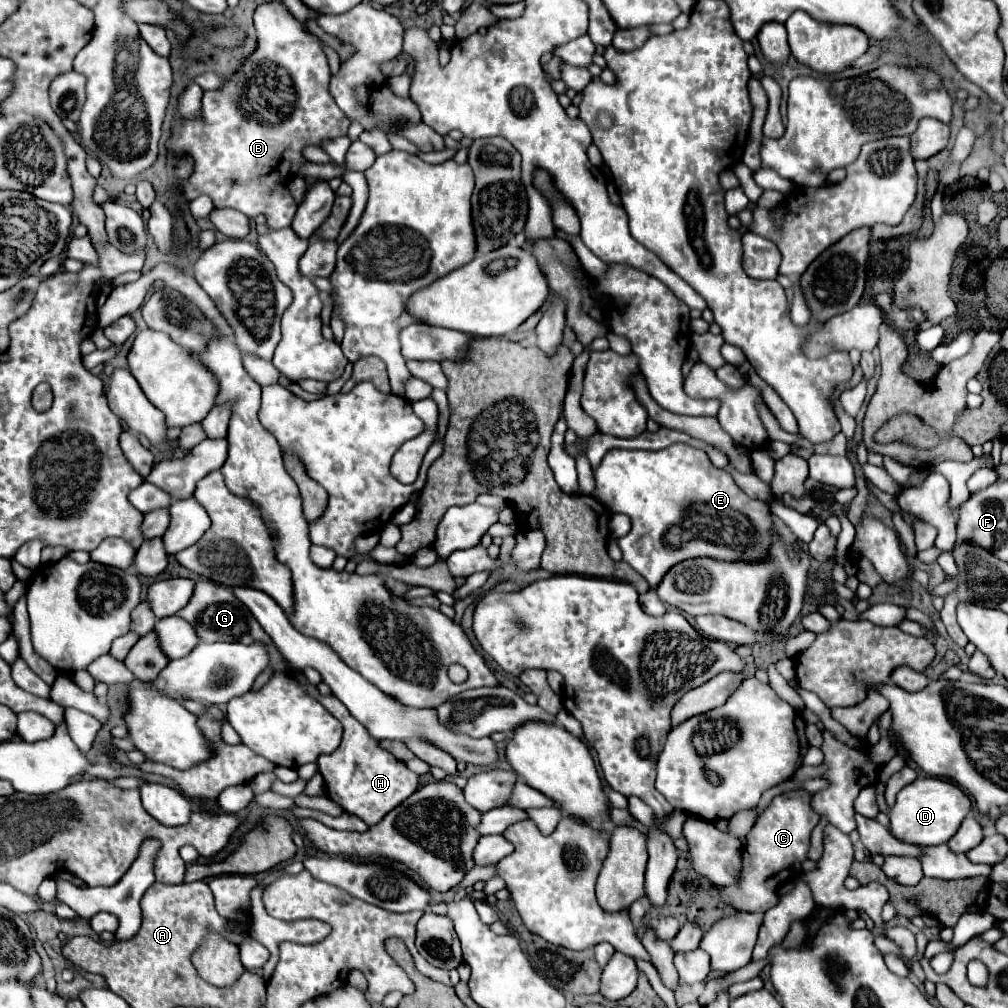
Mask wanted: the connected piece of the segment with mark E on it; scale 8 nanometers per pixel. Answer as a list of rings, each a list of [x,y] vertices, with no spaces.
[[[677,443],[663,451],[609,451],[601,465],[593,471],[595,475],[595,497],[609,507],[611,513],[625,513],[631,517],[631,531],[617,543],[623,551],[623,561],[629,563],[639,575],[655,589],[665,573],[685,561],[697,557],[711,557],[717,561],[765,561],[771,555],[773,539],[773,519],[771,509],[765,501],[747,497],[731,473],[711,465],[707,453],[693,449],[689,445]]]

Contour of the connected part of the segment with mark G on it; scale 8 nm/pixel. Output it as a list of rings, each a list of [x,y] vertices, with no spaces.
[[[199,579],[197,585],[195,585],[191,601],[177,615],[181,619],[185,619],[195,629],[197,637],[203,643],[215,643],[215,641],[237,641],[237,643],[243,643],[243,645],[263,643],[263,645],[269,647],[269,651],[273,649],[269,645],[271,639],[267,637],[267,633],[263,633],[261,625],[255,621],[251,611],[233,595],[233,591],[229,591],[223,585],[215,585],[213,581]]]

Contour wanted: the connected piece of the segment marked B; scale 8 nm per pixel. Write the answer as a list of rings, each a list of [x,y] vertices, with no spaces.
[[[267,1],[267,3],[261,3],[257,9],[255,9],[255,15],[253,15],[253,21],[255,21],[255,29],[257,29],[257,49],[255,53],[247,59],[247,63],[241,67],[241,71],[227,81],[227,85],[223,85],[223,89],[219,89],[219,93],[205,93],[203,95],[203,119],[201,121],[187,121],[187,119],[179,119],[173,127],[173,135],[167,143],[167,149],[171,155],[183,155],[183,153],[189,153],[193,159],[195,159],[195,171],[193,175],[183,181],[183,193],[187,197],[187,201],[193,201],[195,197],[199,197],[199,193],[205,193],[213,199],[215,207],[217,209],[237,209],[249,217],[255,217],[259,213],[267,215],[267,225],[273,227],[273,229],[281,229],[281,227],[287,227],[291,225],[293,221],[293,215],[295,215],[295,209],[297,209],[297,203],[291,199],[289,191],[287,191],[287,179],[291,179],[297,171],[297,167],[301,163],[305,163],[305,159],[301,157],[301,149],[305,145],[319,145],[323,139],[333,139],[333,137],[341,137],[341,135],[347,135],[347,127],[349,127],[349,119],[345,117],[345,113],[337,107],[335,99],[331,97],[331,91],[329,91],[329,79],[331,79],[331,73],[329,73],[329,65],[327,65],[327,55],[319,43],[319,39],[315,35],[311,35],[311,31],[305,27],[305,23],[297,21],[291,11],[283,5],[283,1]]]

